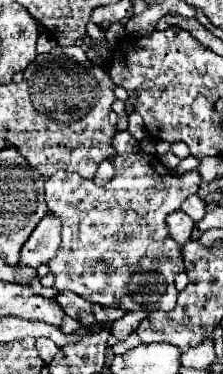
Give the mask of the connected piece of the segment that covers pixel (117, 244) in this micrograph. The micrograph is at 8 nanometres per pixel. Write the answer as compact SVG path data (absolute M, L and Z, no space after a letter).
M145 152L115 156L115 176L105 186L95 186L91 180L83 180L75 172L57 172L45 182L45 200L53 216L61 218L61 244L57 256L49 262L49 270L55 276L55 290L71 290L87 302L131 310L173 310L177 302L175 276L183 272L183 258L179 244L169 236L165 218L181 208L181 202L197 194L201 186L199 172L187 172L178 176L167 170L157 156Z

